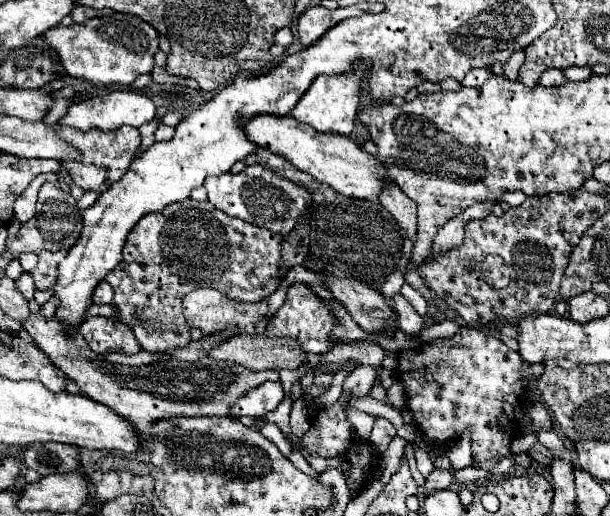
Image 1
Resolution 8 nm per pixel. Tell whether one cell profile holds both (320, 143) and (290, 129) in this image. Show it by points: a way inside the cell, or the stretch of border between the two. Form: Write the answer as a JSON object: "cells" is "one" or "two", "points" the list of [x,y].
{"cells":"one","points":[[305,143]]}

